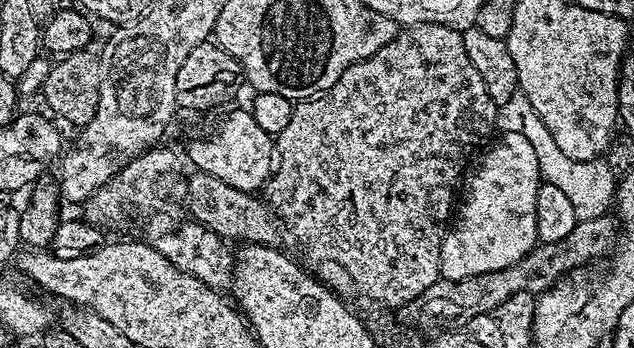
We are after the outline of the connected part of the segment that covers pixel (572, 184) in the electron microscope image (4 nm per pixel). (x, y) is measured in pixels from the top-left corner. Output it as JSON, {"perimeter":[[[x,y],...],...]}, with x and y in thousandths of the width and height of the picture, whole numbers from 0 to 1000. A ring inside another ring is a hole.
{"perimeter":[[[812,261],[803,290],[785,299],[781,362],[789,379],[822,382],[822,394],[831,397],[834,417],[841,417],[841,440],[847,440],[852,506],[861,523],[879,532],[897,566],[912,632],[948,624],[965,603],[973,523],[970,494],[961,486],[961,474],[950,454],[904,463],[891,451],[891,440],[885,440],[879,420],[879,405],[872,405],[872,382],[860,371],[860,348],[847,336],[847,313],[834,302],[834,279],[825,261]]]}

